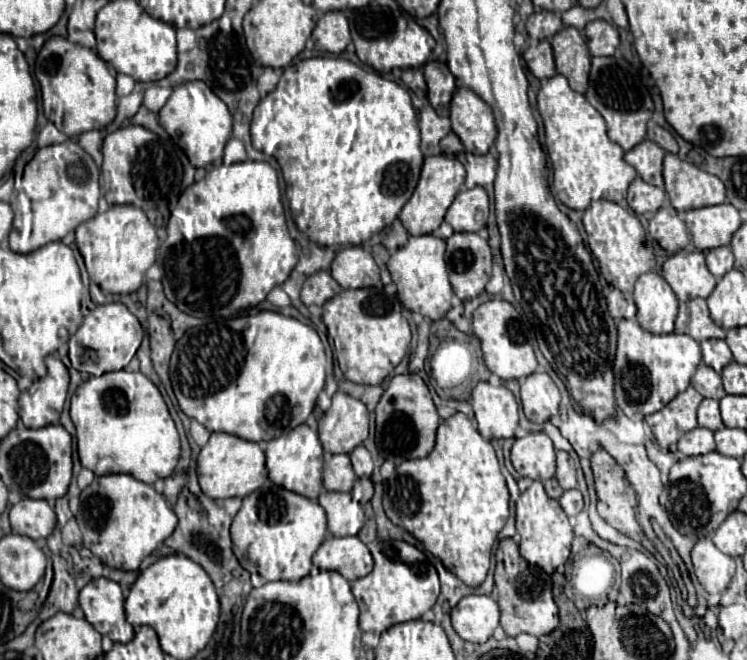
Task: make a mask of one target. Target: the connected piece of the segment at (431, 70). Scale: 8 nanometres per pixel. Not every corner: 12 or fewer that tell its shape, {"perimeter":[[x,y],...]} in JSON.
{"perimeter":[[426,62],[428,102],[448,116],[456,78],[444,62]]}

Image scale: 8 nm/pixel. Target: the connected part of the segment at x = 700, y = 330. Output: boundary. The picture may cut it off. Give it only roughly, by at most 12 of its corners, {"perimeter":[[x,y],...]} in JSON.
{"perimeter":[[704,298],[682,302],[674,332],[698,342],[724,338]]}

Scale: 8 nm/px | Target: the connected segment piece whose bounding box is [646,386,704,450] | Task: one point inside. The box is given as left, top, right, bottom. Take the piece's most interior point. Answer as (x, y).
(676, 418)

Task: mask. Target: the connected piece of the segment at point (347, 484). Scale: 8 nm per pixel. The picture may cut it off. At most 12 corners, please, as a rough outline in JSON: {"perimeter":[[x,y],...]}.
{"perimeter":[[324,454],[324,488],[350,492],[348,454]]}

